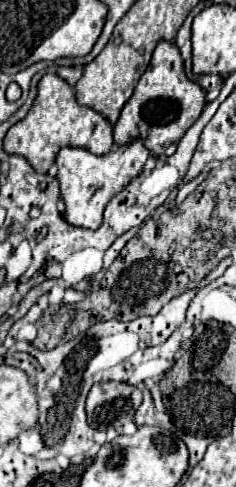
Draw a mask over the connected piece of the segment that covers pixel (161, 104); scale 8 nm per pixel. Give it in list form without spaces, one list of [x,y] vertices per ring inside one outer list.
[[[161,40],[153,50],[149,68],[139,78],[133,96],[123,106],[123,112],[113,128],[115,144],[123,146],[127,144],[127,138],[135,140],[139,136],[139,122],[145,122],[149,126],[145,146],[153,156],[167,158],[177,150],[177,142],[189,130],[189,126],[201,116],[203,106],[205,106],[205,90],[185,76],[179,48],[173,42]]]

